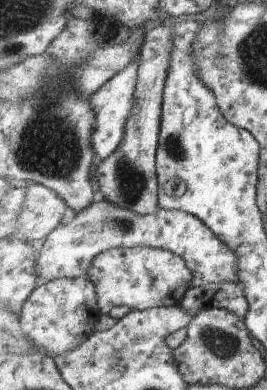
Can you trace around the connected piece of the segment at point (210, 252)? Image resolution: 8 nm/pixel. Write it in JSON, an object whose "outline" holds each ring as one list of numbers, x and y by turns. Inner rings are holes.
{"outline":[[101,200,90,204,85,210,75,214,72,223,66,227,57,227,48,237,42,257,38,259,38,273,46,277,46,281,57,280,58,277,70,277,70,279,88,276,91,263,98,255,112,248,135,248,138,246,152,246,162,248,184,258,187,266,194,275,195,283,192,287,200,287,204,284,239,283,239,257,236,252,222,241,215,232,205,224,203,220,184,210,165,210,161,207,156,213,140,215,128,208]]}

